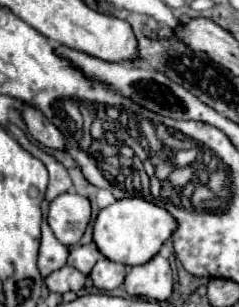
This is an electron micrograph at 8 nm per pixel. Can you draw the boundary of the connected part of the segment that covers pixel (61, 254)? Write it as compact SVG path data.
M43 221L41 247L39 247L39 259L37 259L37 267L41 275L47 277L49 273L61 269L67 263L67 257L69 257L69 249L55 239L53 231L49 231L49 225Z

